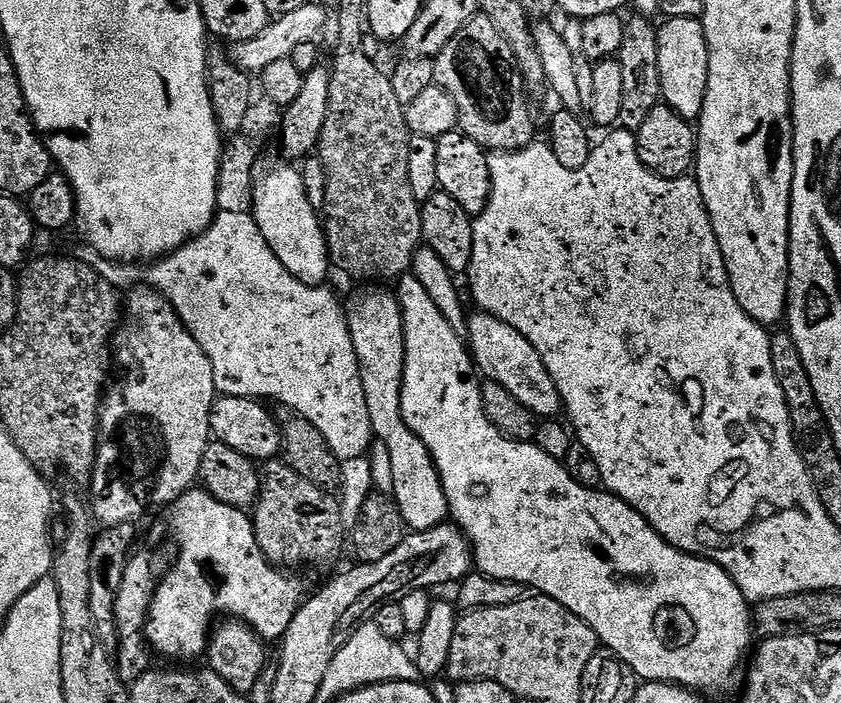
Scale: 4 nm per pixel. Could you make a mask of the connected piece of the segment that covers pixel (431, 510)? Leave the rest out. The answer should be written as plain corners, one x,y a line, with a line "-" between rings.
362,284
345,299
345,316
358,358
367,414
373,437
386,445
393,471
393,500
405,525
415,532
432,529
448,516
448,503
432,455
401,416
401,388
405,372
405,330
401,306
391,289
380,284

